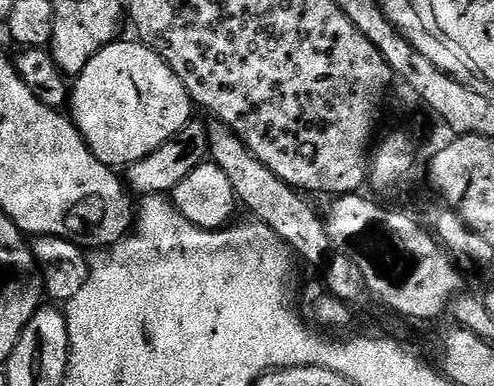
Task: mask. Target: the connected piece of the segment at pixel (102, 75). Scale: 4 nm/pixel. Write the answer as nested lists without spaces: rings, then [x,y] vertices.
[[[134,39],[122,40],[105,45],[87,63],[68,97],[68,113],[78,134],[92,155],[111,167],[129,167],[152,155],[192,119],[190,96],[172,67],[147,45]]]

